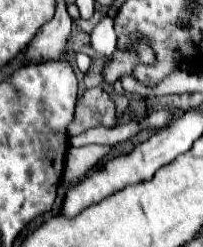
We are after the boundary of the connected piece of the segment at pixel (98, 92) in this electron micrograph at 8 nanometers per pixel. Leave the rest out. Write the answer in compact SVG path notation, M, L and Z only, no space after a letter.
M101 87L85 89L77 99L75 115L69 125L69 135L79 135L91 127L115 127L117 125L117 109L109 93Z

